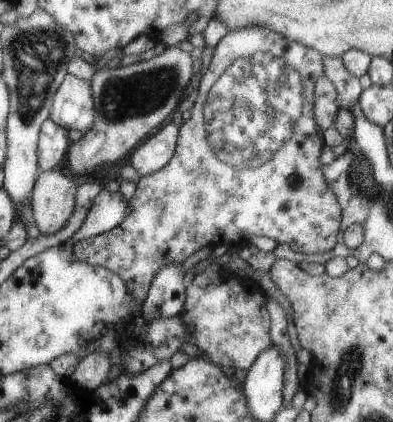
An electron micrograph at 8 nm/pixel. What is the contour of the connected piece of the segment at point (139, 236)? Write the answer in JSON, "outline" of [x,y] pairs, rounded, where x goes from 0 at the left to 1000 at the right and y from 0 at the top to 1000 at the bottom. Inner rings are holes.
{"outline":[[[611,64],[595,73],[580,73],[545,111],[545,128],[529,154],[529,166],[511,187],[506,227],[486,258],[489,273],[461,299],[448,363],[443,374],[417,400],[382,415],[359,419],[341,462],[331,469],[331,505],[326,517],[290,545],[270,550],[249,562],[221,564],[191,583],[191,609],[204,618],[224,618],[224,626],[257,630],[310,656],[321,671],[326,694],[346,709],[351,723],[366,723],[389,666],[402,656],[407,637],[427,637],[438,623],[466,623],[496,595],[514,585],[539,585],[562,592],[583,588],[595,592],[634,578],[641,562],[679,562],[702,578],[733,581],[743,595],[779,604],[814,604],[845,592],[860,578],[865,557],[863,538],[870,521],[870,491],[852,460],[837,448],[837,434],[819,424],[809,367],[819,353],[819,320],[812,296],[799,291],[802,273],[794,270],[799,249],[799,209],[804,187],[824,180],[824,135],[799,116],[758,107],[748,97],[733,97],[718,83],[702,83],[672,64]]]}

